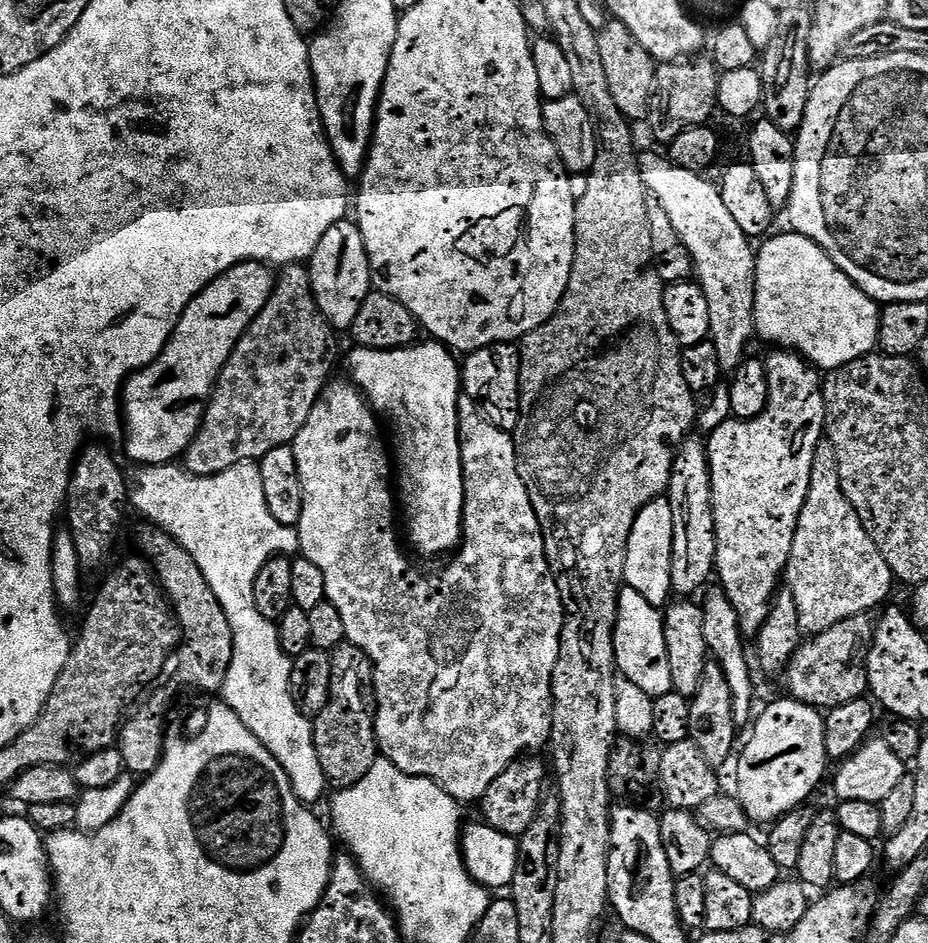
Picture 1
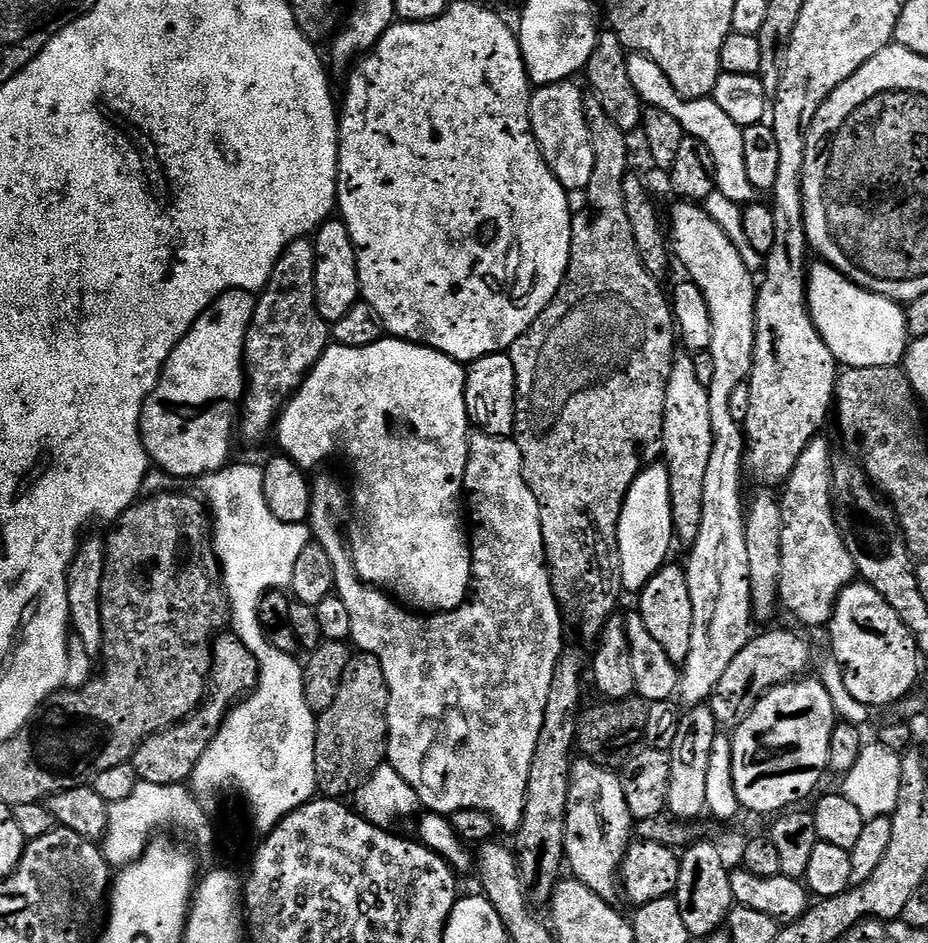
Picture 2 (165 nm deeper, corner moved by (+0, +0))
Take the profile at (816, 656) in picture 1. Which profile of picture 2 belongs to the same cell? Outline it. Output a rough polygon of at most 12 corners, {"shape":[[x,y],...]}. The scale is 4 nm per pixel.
{"shape":[[788,628],[753,635],[710,707],[735,730],[771,688],[803,677],[812,648]]}

